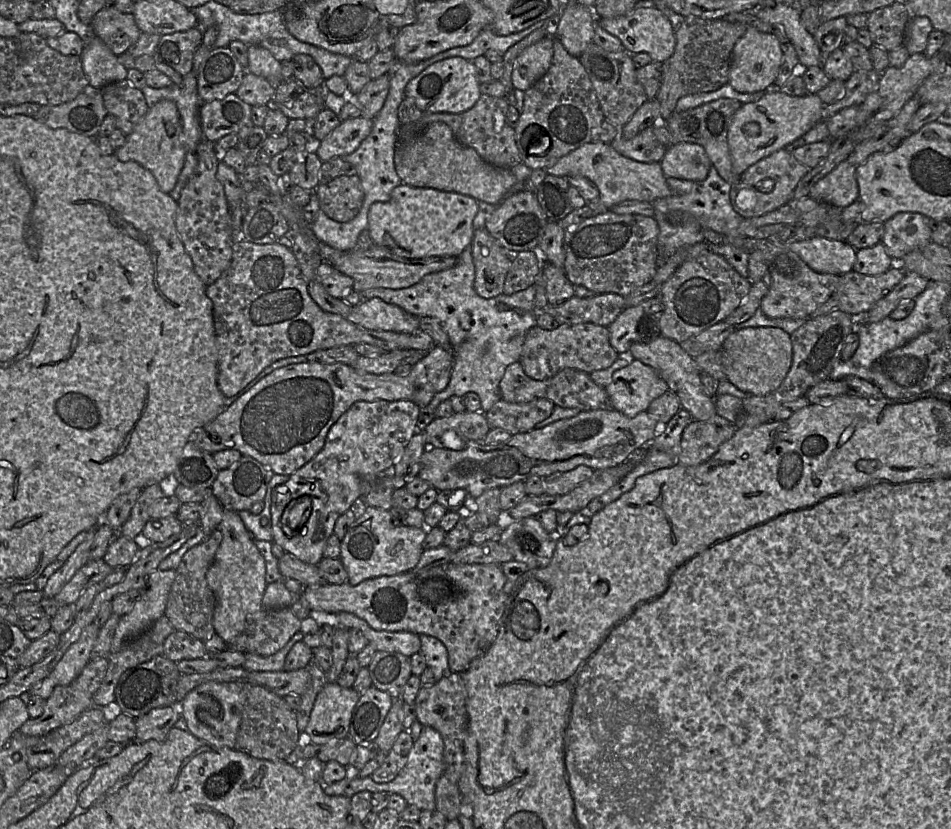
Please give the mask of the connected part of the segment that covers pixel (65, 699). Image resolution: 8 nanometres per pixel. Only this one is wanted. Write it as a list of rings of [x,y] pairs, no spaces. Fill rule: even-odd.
[[[108,657],[90,660],[79,676],[69,685],[56,686],[51,696],[46,700],[42,714],[37,718],[28,719],[18,731],[26,736],[42,737],[65,724],[71,723],[83,712],[94,707],[93,696],[105,677],[108,665]]]

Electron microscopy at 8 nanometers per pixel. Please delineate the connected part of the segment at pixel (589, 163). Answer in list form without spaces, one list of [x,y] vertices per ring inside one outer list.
[[[589,142],[561,157],[553,166],[545,169],[547,174],[564,178],[581,176],[591,180],[599,191],[596,201],[588,206],[594,215],[606,212],[620,202],[638,200],[651,202],[671,194],[661,165],[658,162],[641,163],[619,154],[610,143]]]

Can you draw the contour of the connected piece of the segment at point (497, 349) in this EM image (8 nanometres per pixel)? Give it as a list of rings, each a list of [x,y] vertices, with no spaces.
[[[471,247],[466,248],[458,257],[456,264],[449,269],[425,275],[413,286],[401,289],[373,288],[360,292],[364,300],[380,298],[389,304],[394,304],[406,312],[420,317],[433,317],[441,322],[445,328],[454,354],[454,364],[450,382],[447,388],[437,393],[432,401],[420,412],[420,423],[424,431],[435,419],[435,411],[441,402],[452,396],[465,396],[469,392],[475,392],[481,400],[481,412],[487,413],[491,407],[501,399],[500,381],[506,368],[521,357],[523,344],[527,331],[536,326],[535,306],[536,290],[532,285],[525,290],[511,295],[500,294],[490,299],[479,296],[474,289],[475,267],[472,259]]]

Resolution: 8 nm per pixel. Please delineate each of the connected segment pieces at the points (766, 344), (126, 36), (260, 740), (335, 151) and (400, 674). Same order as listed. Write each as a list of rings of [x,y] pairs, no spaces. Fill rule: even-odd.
[[[748,327],[735,330],[719,350],[727,380],[749,395],[766,395],[776,390],[792,365],[790,335],[777,327]]]
[[[108,5],[94,15],[90,27],[116,55],[120,56],[133,45],[141,35],[132,13],[122,13],[114,5]]]
[[[241,683],[241,685],[246,695],[246,701],[234,748],[260,760],[285,762],[286,758],[296,748],[300,735],[297,727],[296,712],[289,707],[284,697],[278,696],[264,687],[250,683]]]
[[[362,116],[341,121],[328,136],[316,142],[314,151],[322,162],[351,154],[370,134],[373,120]]]
[[[377,651],[368,666],[372,685],[387,692],[394,698],[400,698],[411,671],[411,658],[397,652]]]

